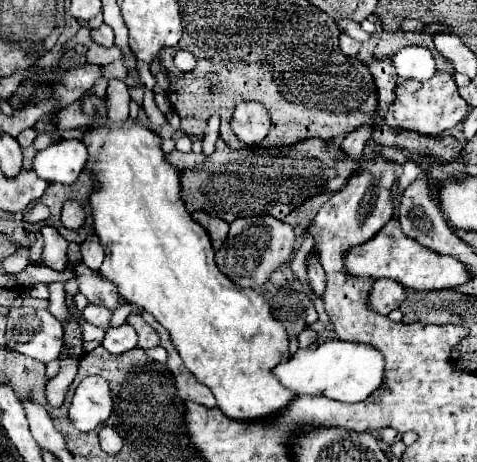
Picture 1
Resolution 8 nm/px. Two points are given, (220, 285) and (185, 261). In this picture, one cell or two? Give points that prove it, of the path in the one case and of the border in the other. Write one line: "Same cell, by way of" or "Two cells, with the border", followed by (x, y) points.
Same cell, by way of (202, 277)

